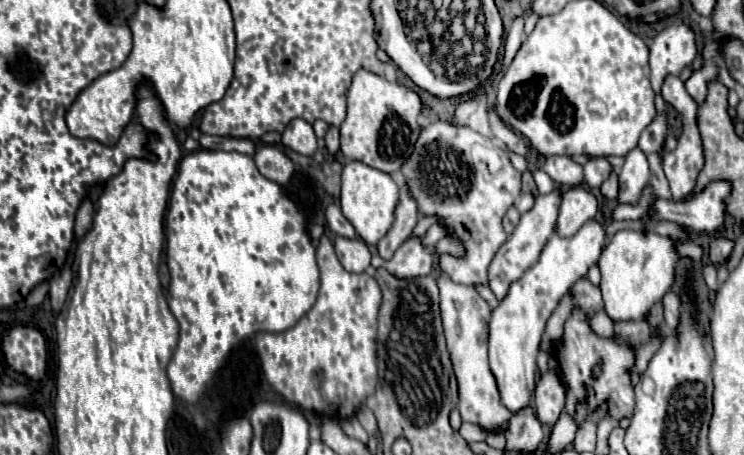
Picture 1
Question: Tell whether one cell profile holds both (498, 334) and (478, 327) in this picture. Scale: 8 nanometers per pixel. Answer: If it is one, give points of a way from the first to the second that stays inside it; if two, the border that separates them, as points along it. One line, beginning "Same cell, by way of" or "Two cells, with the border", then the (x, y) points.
Two cells, with the border (492, 310), (489, 322), (488, 361), (499, 389), (501, 404), (511, 413)

